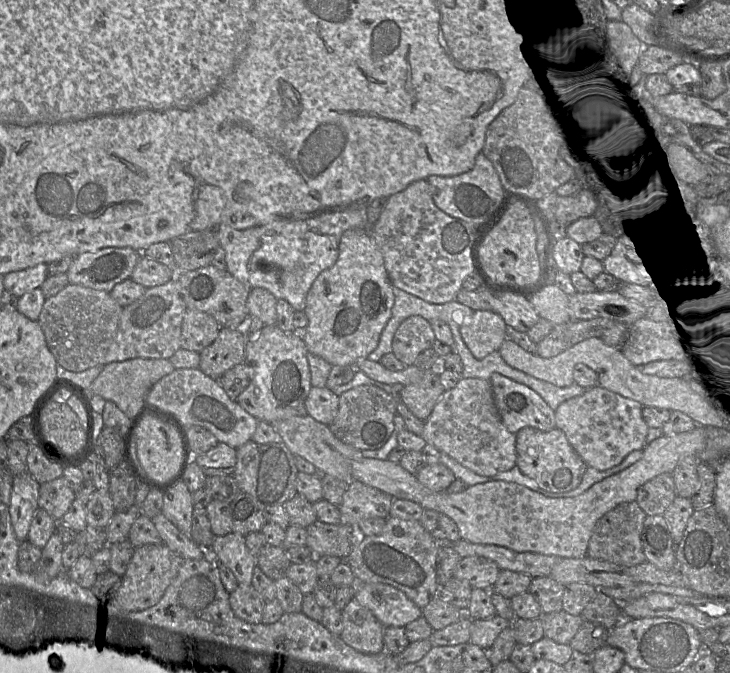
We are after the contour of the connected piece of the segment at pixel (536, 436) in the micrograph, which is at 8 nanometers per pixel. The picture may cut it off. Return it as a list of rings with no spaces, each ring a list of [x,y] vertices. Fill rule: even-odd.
[[[531,427],[519,430],[516,433],[516,466],[524,475],[533,479],[540,489],[550,493],[575,489],[587,467],[569,444],[565,434],[556,427],[547,432]]]

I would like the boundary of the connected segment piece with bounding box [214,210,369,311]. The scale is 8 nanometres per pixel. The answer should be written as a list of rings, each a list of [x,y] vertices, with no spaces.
[[[346,210],[325,212],[305,220],[274,221],[244,230],[226,224],[214,229],[225,251],[226,270],[231,275],[251,288],[268,290],[277,300],[287,301],[295,311],[303,311],[314,280],[336,263],[343,233],[368,228],[365,210]]]

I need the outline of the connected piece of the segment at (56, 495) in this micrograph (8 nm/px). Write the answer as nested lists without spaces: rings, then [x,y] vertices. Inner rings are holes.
[[[63,475],[40,484],[38,506],[55,520],[61,520],[75,499],[75,491],[68,485]]]

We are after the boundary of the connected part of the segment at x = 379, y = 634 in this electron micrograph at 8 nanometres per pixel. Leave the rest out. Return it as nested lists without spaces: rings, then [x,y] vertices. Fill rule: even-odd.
[[[355,597],[341,610],[340,638],[354,650],[363,654],[384,651],[384,626]]]

